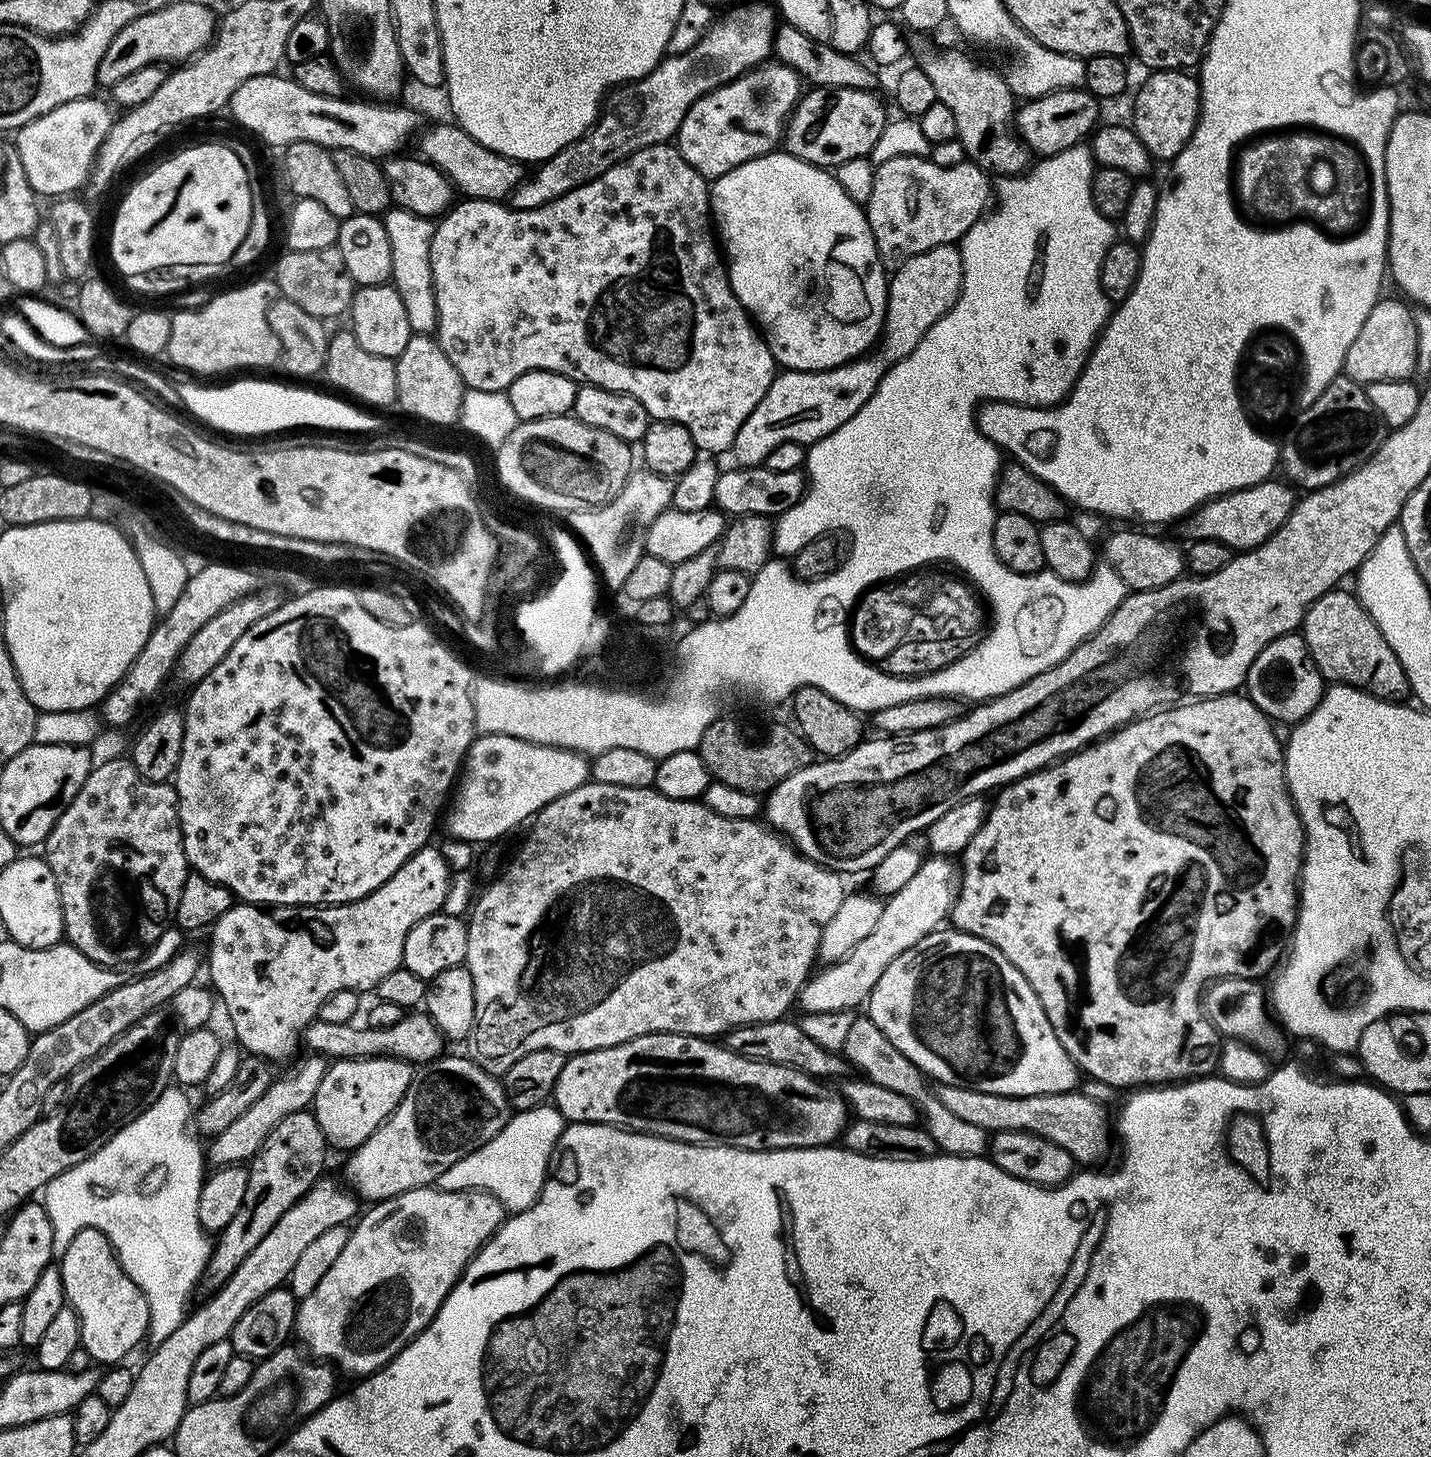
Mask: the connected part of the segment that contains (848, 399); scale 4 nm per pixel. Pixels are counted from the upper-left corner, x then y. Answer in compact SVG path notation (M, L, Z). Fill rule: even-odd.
M956 244L934 246L934 250L926 250L922 254L914 254L902 266L891 273L888 281L888 305L884 330L875 349L856 360L831 368L825 372L794 372L784 370L772 379L770 390L766 390L766 398L754 406L754 414L742 422L742 430L738 430L738 438L732 443L731 455L736 455L735 463L740 466L760 466L765 463L774 450L774 446L782 446L782 442L798 442L811 446L824 436L831 436L834 430L842 427L874 394L874 390L882 382L882 378L899 360L906 358L922 342L926 330L934 326L956 304L960 296L960 287L964 281L964 259Z

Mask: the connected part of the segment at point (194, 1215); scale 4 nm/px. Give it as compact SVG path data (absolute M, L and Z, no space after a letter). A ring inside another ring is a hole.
M170 1086L167 1088L144 1112L137 1112L135 1118L125 1128L119 1128L90 1158L78 1162L78 1166L74 1166L70 1170L58 1174L58 1178L50 1181L42 1193L42 1203L46 1214L50 1218L50 1226L54 1230L53 1257L58 1258L64 1253L66 1246L70 1246L70 1242L74 1242L74 1234L78 1234L78 1230L93 1228L102 1234L106 1234L106 1238L111 1242L112 1248L116 1251L116 1257L120 1259L120 1265L124 1267L124 1273L148 1297L150 1319L148 1320L147 1339L149 1341L152 1340L151 1343L153 1345L158 1345L166 1338L170 1338L170 1334L174 1334L174 1330L178 1330L178 1326L184 1321L185 1315L190 1308L188 1299L191 1298L196 1284L198 1288L198 1285L201 1283L204 1267L208 1265L208 1259L212 1254L213 1241L209 1239L203 1226L198 1222L198 1194L200 1193L200 1188L204 1185L206 1175L206 1152L202 1144L199 1144L201 1141L191 1131L189 1131L190 1133L187 1132L187 1128L190 1128L190 1117L193 1115L194 1108L193 1105L188 1105L188 1096L184 1092L187 1091L180 1086Z

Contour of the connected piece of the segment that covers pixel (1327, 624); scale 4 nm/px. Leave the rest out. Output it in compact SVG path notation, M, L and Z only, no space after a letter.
M1333 590L1322 594L1304 615L1302 635L1314 666L1325 681L1345 684L1377 696L1379 700L1400 702L1409 695L1406 670L1398 662L1398 654L1390 650L1390 642L1382 638L1382 630L1370 618L1351 591Z

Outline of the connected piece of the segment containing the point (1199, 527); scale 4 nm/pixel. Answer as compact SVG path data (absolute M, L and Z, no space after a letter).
M1269 478L1261 484L1239 488L1224 496L1207 500L1187 517L1189 537L1192 540L1217 540L1230 546L1237 553L1257 548L1283 526L1286 518L1290 518L1292 508L1298 499L1297 493L1292 493L1294 488L1291 483L1276 479Z

